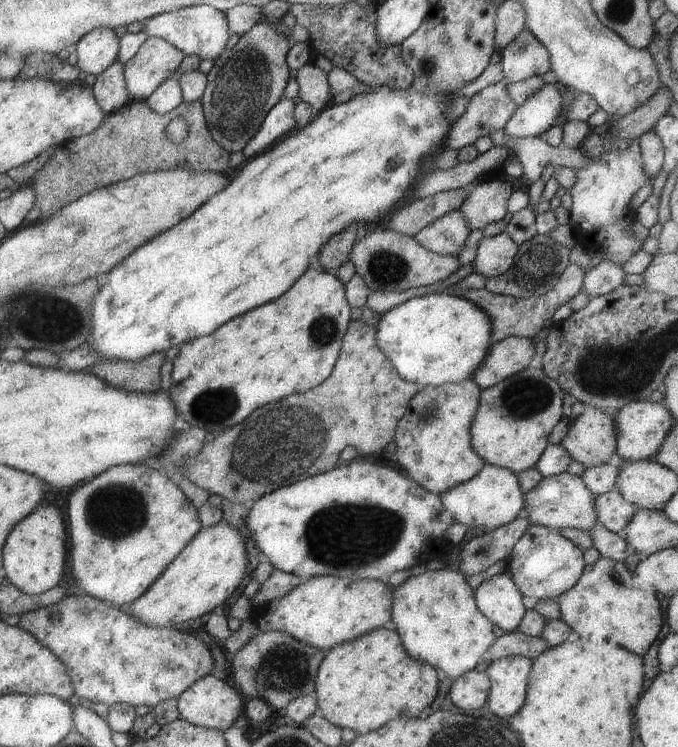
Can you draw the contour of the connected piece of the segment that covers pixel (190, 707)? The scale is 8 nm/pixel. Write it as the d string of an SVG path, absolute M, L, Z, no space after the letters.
M211 673L195 680L190 687L184 689L177 698L177 707L182 719L199 727L225 731L234 719L243 715L245 698L236 689L230 679L218 679Z

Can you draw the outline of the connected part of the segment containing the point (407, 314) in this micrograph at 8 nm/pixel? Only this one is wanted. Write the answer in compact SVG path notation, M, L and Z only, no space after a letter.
M428 294L412 298L398 304L381 315L376 332L376 344L392 362L399 376L420 388L426 386L440 386L444 384L458 384L462 380L470 380L476 368L484 364L488 350L492 348L493 320L488 314L476 306L474 302L452 294Z

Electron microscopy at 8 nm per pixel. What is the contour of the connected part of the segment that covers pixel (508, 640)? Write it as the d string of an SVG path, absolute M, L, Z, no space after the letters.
M514 629L494 639L489 649L483 654L482 662L495 661L510 655L528 657L533 660L547 648L546 641L542 637L531 637Z

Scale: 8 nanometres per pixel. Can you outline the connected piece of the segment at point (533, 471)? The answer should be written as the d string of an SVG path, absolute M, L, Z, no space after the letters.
M536 467L516 473L520 488L525 493L524 508L529 512L530 524L542 525L551 529L575 528L586 532L596 524L597 514L595 496L584 484L581 476L561 472L554 476L543 477Z

